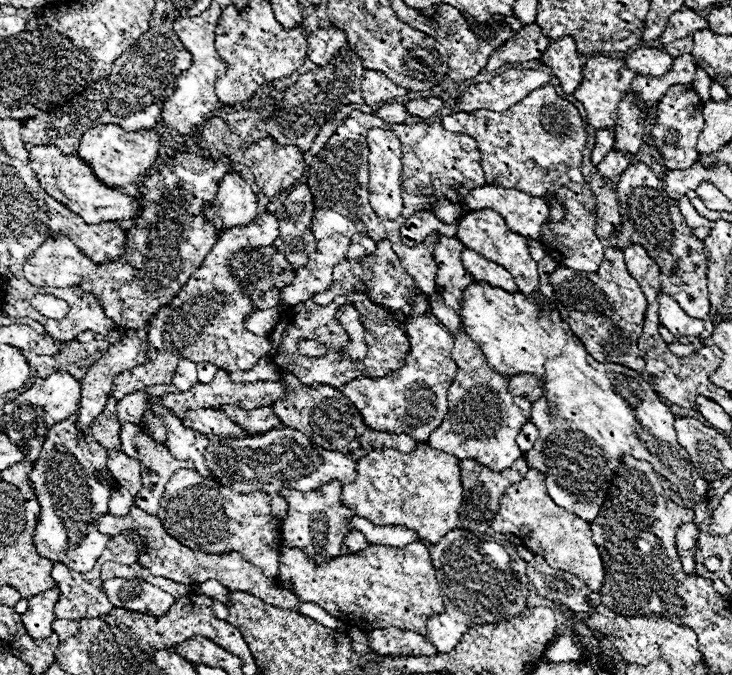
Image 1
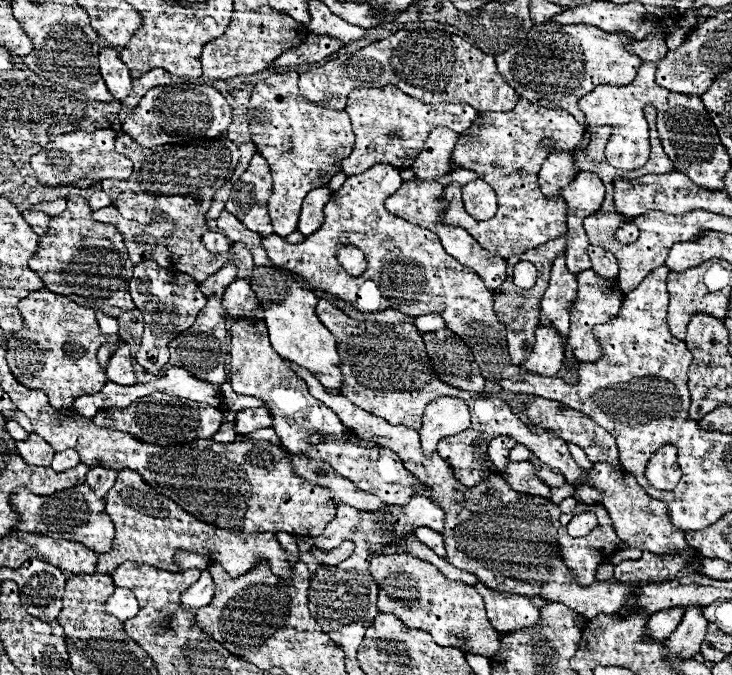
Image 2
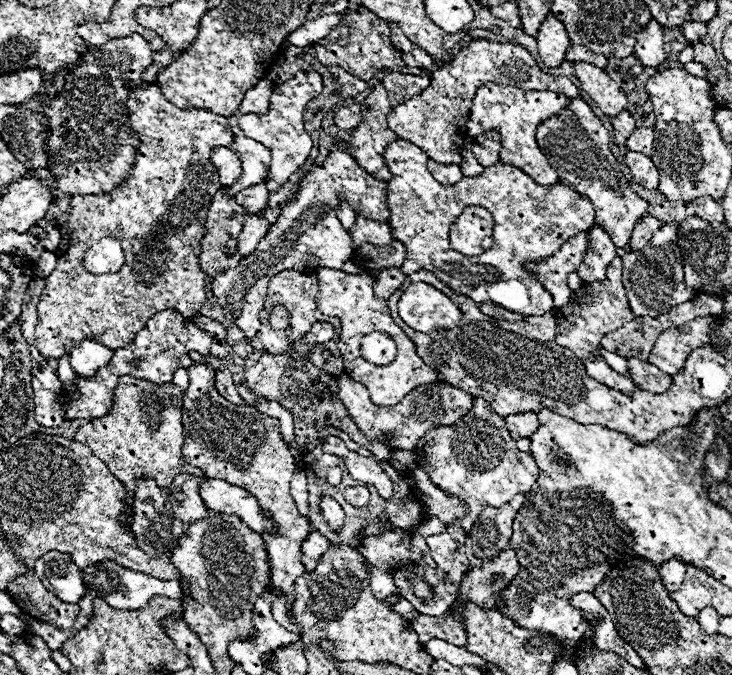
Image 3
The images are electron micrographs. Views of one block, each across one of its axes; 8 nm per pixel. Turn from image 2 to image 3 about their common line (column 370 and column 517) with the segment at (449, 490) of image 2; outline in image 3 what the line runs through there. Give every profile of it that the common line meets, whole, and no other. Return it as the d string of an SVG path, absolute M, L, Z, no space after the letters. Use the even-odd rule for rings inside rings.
M514 414L514 416L506 416L504 422L506 422L506 428L508 428L512 440L530 438L540 426L536 414Z

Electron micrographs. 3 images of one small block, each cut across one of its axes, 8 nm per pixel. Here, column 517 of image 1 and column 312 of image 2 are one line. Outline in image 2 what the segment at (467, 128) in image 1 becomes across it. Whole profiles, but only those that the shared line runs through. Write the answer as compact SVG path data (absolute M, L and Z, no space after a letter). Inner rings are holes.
M298 72L274 74L256 84L250 98L250 134L256 150L268 160L274 190L268 200L268 214L278 236L296 232L302 200L314 188L326 186L342 170L342 160L354 148L354 132L344 110L318 108L300 94Z

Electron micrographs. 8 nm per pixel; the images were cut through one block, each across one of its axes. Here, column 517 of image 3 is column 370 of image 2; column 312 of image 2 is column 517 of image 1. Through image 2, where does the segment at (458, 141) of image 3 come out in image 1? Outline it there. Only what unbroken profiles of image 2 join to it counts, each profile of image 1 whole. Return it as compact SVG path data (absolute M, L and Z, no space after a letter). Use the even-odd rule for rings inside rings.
M510 68L490 82L472 84L462 96L456 98L456 108L462 112L474 110L492 110L504 112L506 108L518 104L530 92L542 88L550 82L550 74L546 70L516 70Z

